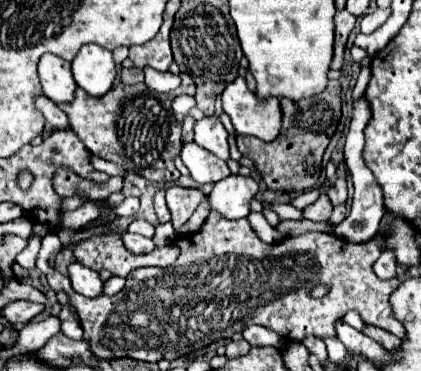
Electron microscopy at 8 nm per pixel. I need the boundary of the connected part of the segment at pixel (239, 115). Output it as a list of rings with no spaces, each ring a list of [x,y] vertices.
[[[237,77],[225,87],[221,101],[223,111],[231,117],[233,127],[239,135],[253,135],[263,141],[275,139],[275,135],[279,135],[279,99],[259,99],[253,91],[249,91],[243,77]]]

